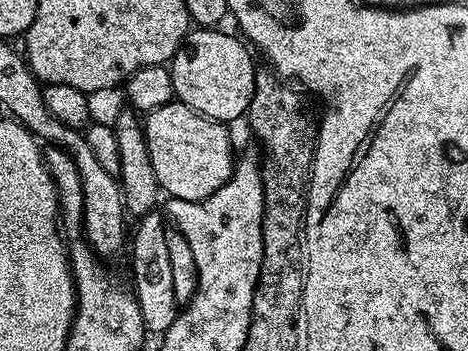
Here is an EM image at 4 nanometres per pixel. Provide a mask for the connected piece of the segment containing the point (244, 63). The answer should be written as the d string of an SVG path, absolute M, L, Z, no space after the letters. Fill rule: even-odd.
M222 28L191 29L168 65L177 101L214 122L231 124L249 111L256 65L246 51L247 43L241 37L233 38L224 31Z

